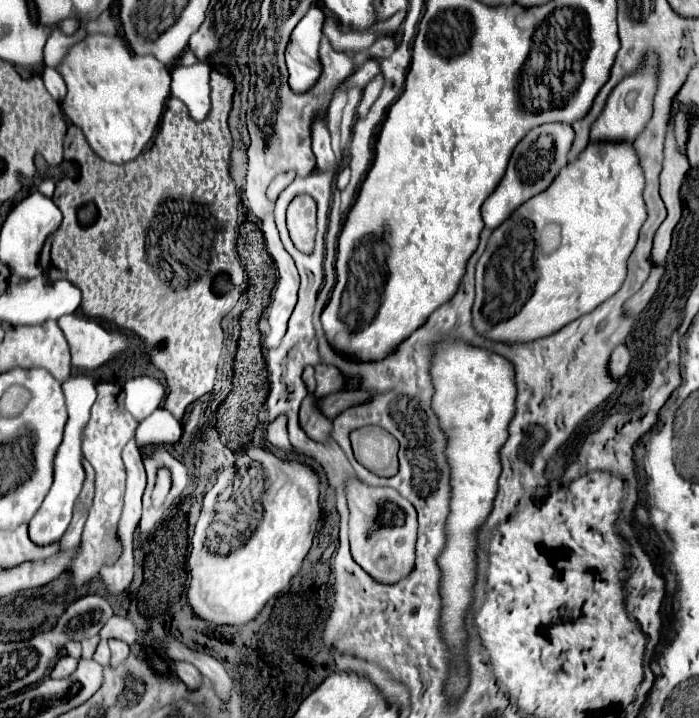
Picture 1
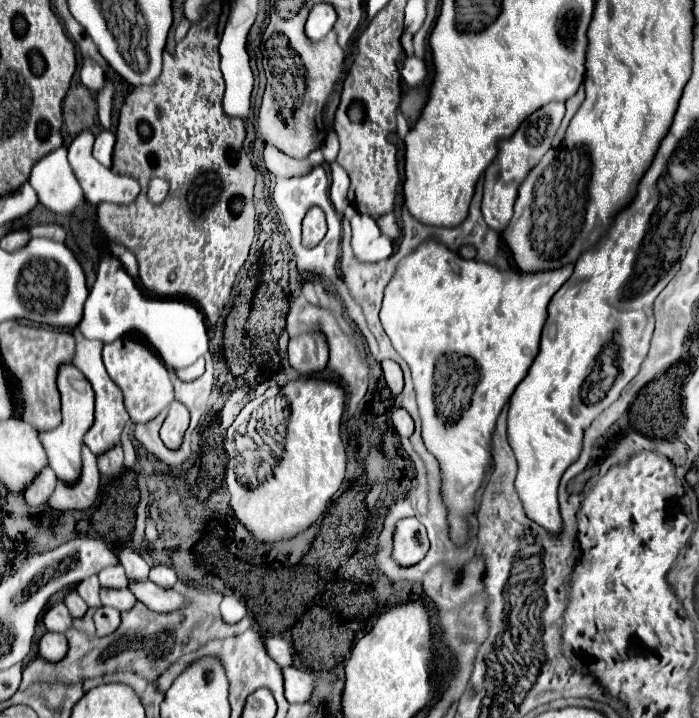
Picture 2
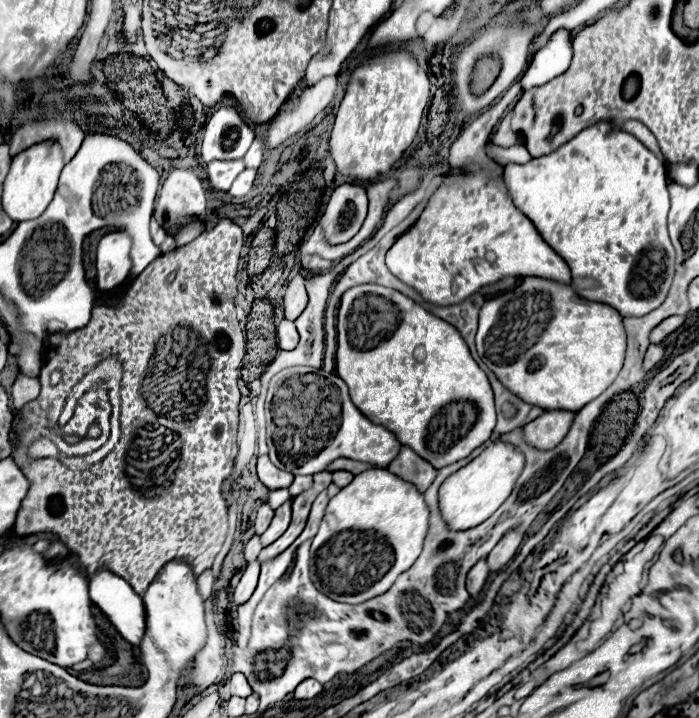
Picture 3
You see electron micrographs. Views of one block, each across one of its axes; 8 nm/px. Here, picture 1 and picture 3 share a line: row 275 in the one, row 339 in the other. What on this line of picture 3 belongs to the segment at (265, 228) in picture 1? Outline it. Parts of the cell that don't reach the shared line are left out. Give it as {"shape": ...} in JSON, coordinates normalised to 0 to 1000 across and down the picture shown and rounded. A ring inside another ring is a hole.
{"shape":[[[403,446],[398,451],[398,460],[395,462],[398,462],[398,476],[401,476],[401,485],[403,487],[415,487],[415,485],[421,485],[426,479],[426,462],[423,462],[421,448]]]}

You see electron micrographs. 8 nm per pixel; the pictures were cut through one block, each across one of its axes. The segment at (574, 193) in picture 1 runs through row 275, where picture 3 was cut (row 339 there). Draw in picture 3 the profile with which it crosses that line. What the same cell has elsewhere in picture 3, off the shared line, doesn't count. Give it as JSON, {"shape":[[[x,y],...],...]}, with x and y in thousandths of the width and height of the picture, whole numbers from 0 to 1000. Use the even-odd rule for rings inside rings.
{"shape":[[[750,384],[747,393],[710,415],[692,421],[687,432],[681,485],[710,526],[755,563],[787,568],[835,568],[856,554],[887,521],[896,493],[896,460],[890,440],[870,423],[830,415],[815,396]]]}

